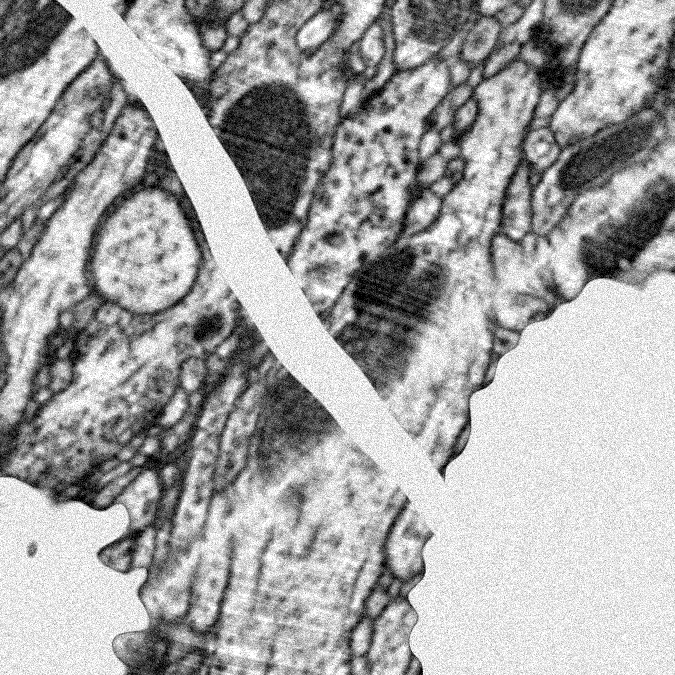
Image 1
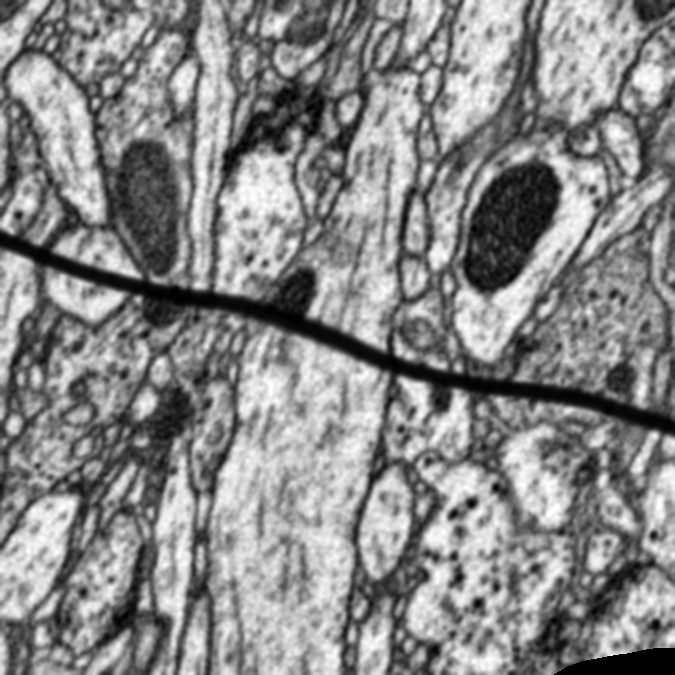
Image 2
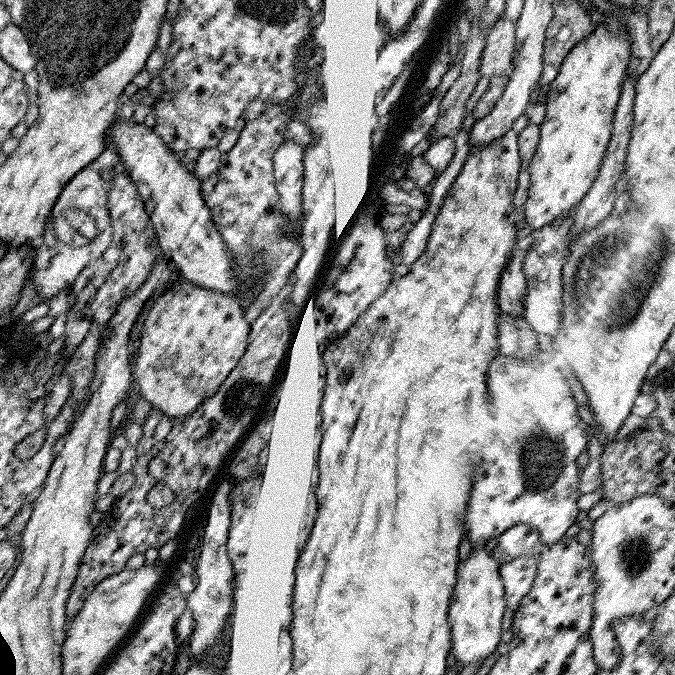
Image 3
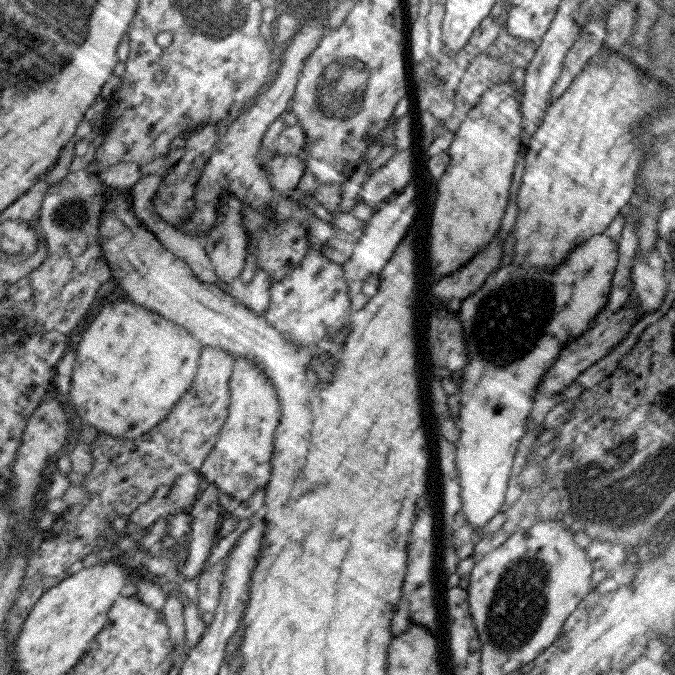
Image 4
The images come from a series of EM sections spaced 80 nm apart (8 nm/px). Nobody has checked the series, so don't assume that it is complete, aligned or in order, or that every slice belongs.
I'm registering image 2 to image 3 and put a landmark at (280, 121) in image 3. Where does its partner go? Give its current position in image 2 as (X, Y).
(177, 53)

